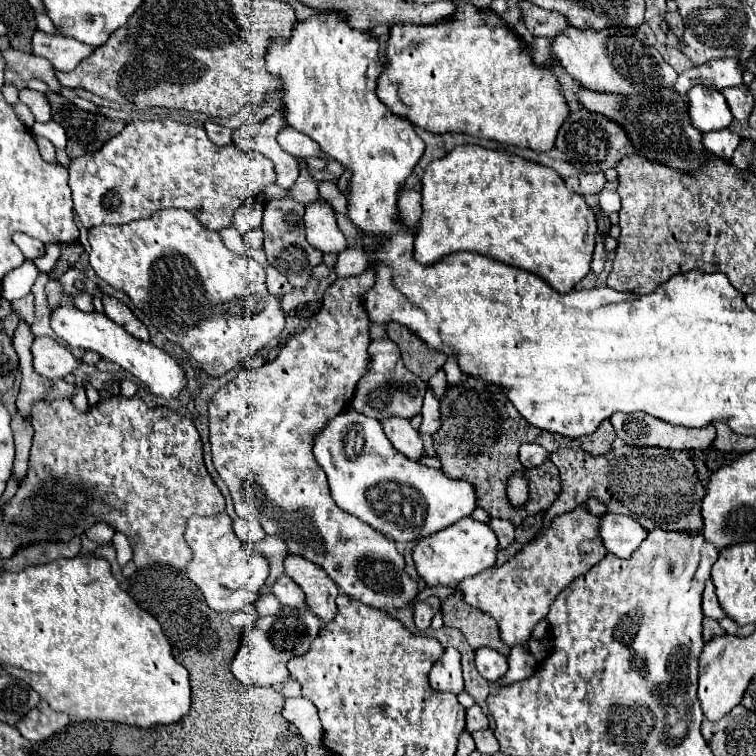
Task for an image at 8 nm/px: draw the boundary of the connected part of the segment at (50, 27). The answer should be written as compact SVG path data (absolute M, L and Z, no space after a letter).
M33 11L33 15L35 16L37 28L49 33L49 34L58 34L57 28L53 25L53 22L47 17L45 13L37 13L37 11Z

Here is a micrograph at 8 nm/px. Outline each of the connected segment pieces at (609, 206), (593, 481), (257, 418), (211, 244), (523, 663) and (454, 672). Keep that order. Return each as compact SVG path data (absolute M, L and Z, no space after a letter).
M603 189L599 197L601 197L599 205L601 205L601 209L603 209L603 211L605 211L607 215L611 215L611 213L617 213L617 211L619 211L621 203L619 203L619 195L617 195L615 191L609 191L609 189Z
M643 447L631 449L629 455L615 459L613 453L593 457L585 455L581 449L557 449L551 453L551 461L561 473L561 495L545 513L543 523L551 523L555 517L573 511L585 501L589 513L601 517L609 509L609 513L629 515L637 519L647 531L659 527L667 531L687 531L691 535L701 533L701 499L705 489L697 479L689 451Z
M367 269L361 275L337 279L325 293L323 305L311 323L299 335L289 337L281 353L259 369L243 369L239 375L223 385L209 401L209 441L213 453L213 465L219 477L229 487L235 513L243 519L257 519L267 535L277 535L287 543L289 555L301 555L303 559L319 565L335 581L335 585L349 597L375 607L375 609L401 609L409 607L419 593L419 583L405 573L405 559L399 553L393 539L371 531L367 523L339 511L337 503L329 495L327 475L315 461L313 443L315 435L325 425L351 405L359 379L367 373L369 353L369 319L359 303L359 295L371 289L375 271Z
M161 209L147 219L137 219L127 225L91 227L89 245L89 265L97 277L127 293L133 305L149 317L153 327L161 331L167 341L179 345L211 377L225 375L283 331L285 315L281 301L267 293L265 269L253 259L243 259L229 251L219 239L219 233L207 231L189 211Z
M513 647L507 661L509 661L509 671L507 671L505 679L499 681L499 685L509 685L515 681L529 679L537 671L535 657L529 651L525 651L523 647Z
M447 647L445 655L435 663L429 671L429 683L435 691L463 691L463 675L461 675L461 655L455 647Z

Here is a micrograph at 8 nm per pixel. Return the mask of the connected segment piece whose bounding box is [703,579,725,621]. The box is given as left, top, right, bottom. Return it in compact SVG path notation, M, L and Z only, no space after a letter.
M709 579L705 581L705 591L703 591L703 613L705 613L705 617L717 619L717 621L725 617L723 609L719 609L719 601L717 601L717 595L715 595L715 587L713 587L713 583Z

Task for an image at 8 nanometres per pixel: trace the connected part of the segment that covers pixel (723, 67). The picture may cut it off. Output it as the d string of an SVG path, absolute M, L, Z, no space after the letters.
M713 59L713 61L707 61L701 67L693 67L693 69L683 71L677 77L675 89L679 93L687 93L691 87L701 83L705 87L713 87L717 91L723 91L727 87L741 85L743 71L739 71L737 65L739 65L737 59Z

